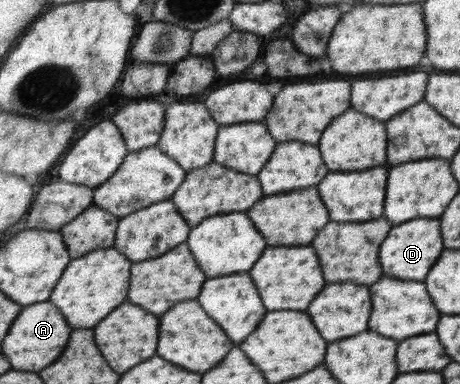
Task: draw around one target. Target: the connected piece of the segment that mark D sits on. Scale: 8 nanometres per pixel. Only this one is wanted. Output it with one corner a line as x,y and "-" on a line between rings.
415,219
403,225
397,225
387,241
381,247
381,261
385,275
399,277
399,279
413,279
413,281
425,281
431,267
437,263
437,259
443,253
443,235
441,235
441,221
439,219

